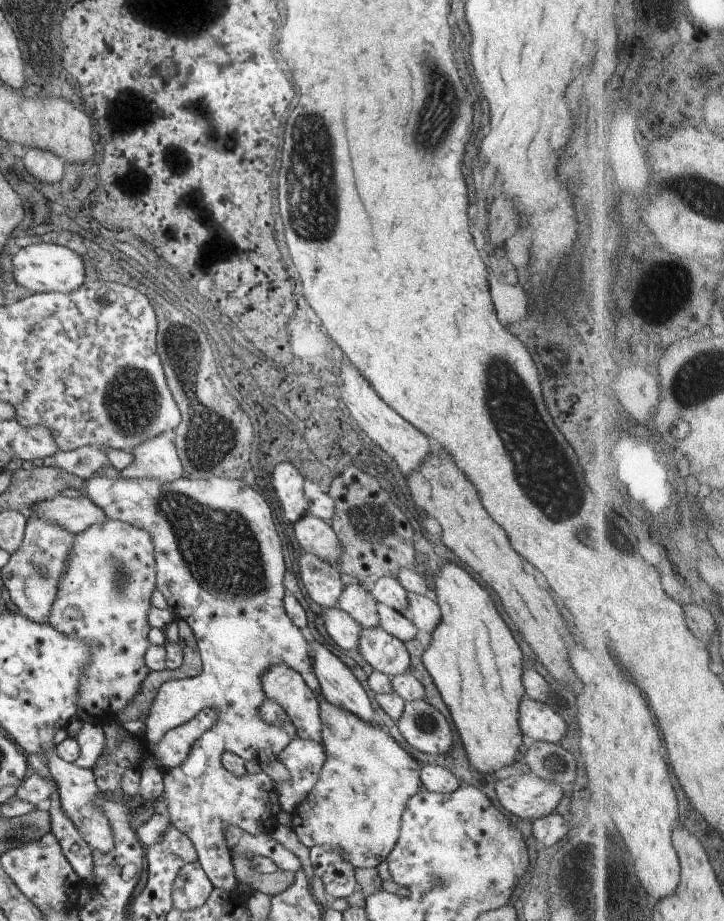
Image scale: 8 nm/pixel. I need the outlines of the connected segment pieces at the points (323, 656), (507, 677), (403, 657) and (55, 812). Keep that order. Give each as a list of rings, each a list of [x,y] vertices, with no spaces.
[[[311,639],[314,675],[318,678],[324,702],[354,714],[370,725],[380,724],[372,700],[356,676],[326,646]]]
[[[443,560],[442,570],[437,572],[437,574],[430,575],[430,582],[436,590],[434,591],[437,596],[436,601],[440,610],[442,610],[442,614],[441,619],[432,632],[433,640],[424,652],[423,664],[426,671],[432,676],[434,685],[438,686],[442,701],[446,704],[448,710],[452,712],[454,724],[456,724],[456,728],[458,728],[458,732],[460,733],[470,765],[478,772],[495,774],[495,772],[502,767],[515,763],[517,755],[519,754],[520,745],[522,744],[523,735],[521,734],[518,720],[518,702],[520,702],[520,698],[522,698],[522,694],[524,694],[524,686],[522,686],[522,678],[520,678],[520,676],[522,676],[522,650],[520,650],[520,646],[516,644],[516,640],[512,638],[512,634],[510,634],[508,626],[504,624],[504,620],[500,618],[500,614],[496,612],[494,602],[490,600],[488,592],[486,592],[484,588],[480,588],[480,584],[478,584],[466,570],[462,570],[460,566],[454,566],[454,564],[446,564],[446,566],[444,566],[444,562],[446,562],[446,560]]]
[[[380,626],[363,630],[359,639],[359,649],[370,666],[390,678],[409,673],[411,659],[404,643]]]
[[[58,790],[51,795],[51,829],[64,857],[85,885],[94,881],[93,850],[74,824],[62,813]]]

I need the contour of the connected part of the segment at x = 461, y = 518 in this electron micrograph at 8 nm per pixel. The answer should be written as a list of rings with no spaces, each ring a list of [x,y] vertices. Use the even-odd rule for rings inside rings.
[[[442,448],[440,454],[426,458],[422,466],[406,479],[414,504],[426,510],[442,526],[444,544],[458,556],[460,562],[464,562],[472,572],[476,572],[484,580],[484,584],[498,594],[506,614],[520,628],[522,636],[532,646],[543,666],[564,683],[564,688],[570,688],[570,682],[575,682],[575,674],[572,668],[566,668],[570,666],[566,646],[568,626],[560,616],[554,598],[548,590],[542,590],[538,586],[534,576],[526,574],[522,558],[510,546],[504,528],[498,526],[482,508],[474,486],[466,475],[458,470],[449,453]]]

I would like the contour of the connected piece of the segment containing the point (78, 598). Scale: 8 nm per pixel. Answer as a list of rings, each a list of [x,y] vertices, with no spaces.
[[[108,519],[76,534],[48,624],[68,637],[85,641],[91,648],[91,662],[79,687],[76,714],[84,723],[93,723],[96,717],[108,718],[109,709],[115,719],[116,714],[132,701],[149,674],[145,664],[145,655],[151,646],[148,640],[151,630],[148,616],[152,608],[151,597],[156,589],[155,547],[147,531],[117,519]]]

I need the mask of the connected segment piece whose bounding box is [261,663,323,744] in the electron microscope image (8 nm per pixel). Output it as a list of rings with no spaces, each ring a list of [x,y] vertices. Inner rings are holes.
[[[285,663],[271,665],[261,675],[261,688],[266,698],[275,701],[286,712],[290,720],[289,724],[295,728],[296,736],[321,744],[323,740],[321,738],[322,727],[319,716],[321,702],[310,691],[310,688],[296,670],[289,668]]]

